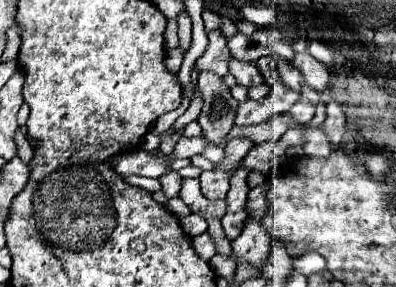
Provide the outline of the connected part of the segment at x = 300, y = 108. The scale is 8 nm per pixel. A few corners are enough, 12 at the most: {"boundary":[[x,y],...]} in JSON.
{"boundary":[[300,98],[288,112],[296,124],[314,118],[314,106]]}

